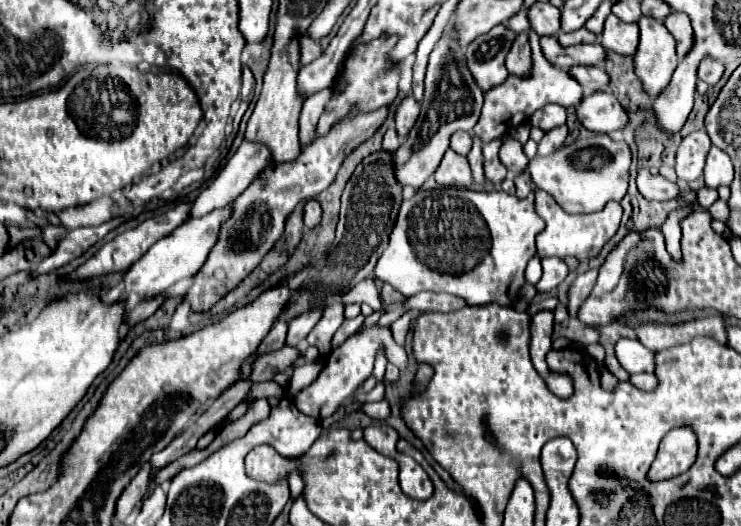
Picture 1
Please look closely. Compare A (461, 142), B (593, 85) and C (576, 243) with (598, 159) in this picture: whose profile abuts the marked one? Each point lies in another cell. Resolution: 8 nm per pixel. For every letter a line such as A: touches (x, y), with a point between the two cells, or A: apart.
A: apart
B: apart
C: touches (568, 211)

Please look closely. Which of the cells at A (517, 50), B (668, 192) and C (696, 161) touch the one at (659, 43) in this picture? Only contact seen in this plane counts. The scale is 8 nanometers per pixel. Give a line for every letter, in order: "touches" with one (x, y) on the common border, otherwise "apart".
A: apart
B: apart
C: apart

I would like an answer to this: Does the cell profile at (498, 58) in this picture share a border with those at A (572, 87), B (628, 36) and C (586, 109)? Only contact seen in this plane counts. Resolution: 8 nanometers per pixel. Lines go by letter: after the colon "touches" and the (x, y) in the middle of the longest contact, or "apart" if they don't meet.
A: touches (497, 84)
B: apart
C: apart

